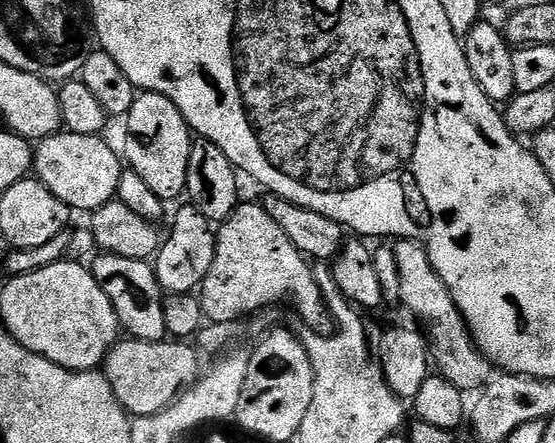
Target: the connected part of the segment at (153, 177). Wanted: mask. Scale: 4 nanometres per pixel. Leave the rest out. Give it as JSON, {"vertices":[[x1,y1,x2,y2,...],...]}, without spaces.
{"vertices":[[142,92,135,97,132,108,124,115,126,122,126,154,124,150,124,162,129,169,140,176,148,188,159,198,169,200,169,198,183,197,186,194,186,181,188,180,188,156,192,145,192,131,190,125,184,120,180,108,172,104,159,94]]}

